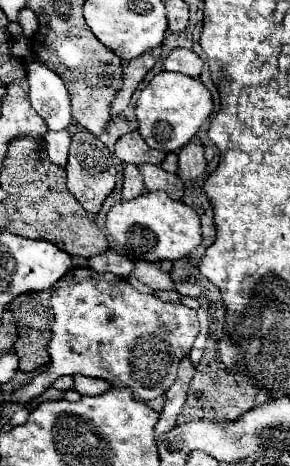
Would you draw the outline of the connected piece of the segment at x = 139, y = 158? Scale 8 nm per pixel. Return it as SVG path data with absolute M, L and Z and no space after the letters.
M132 131L132 133L126 133L124 137L120 137L116 141L114 153L122 163L134 163L134 165L162 163L166 157L162 151L150 149L138 131Z

